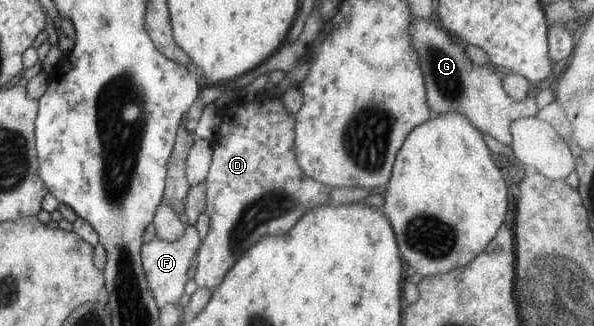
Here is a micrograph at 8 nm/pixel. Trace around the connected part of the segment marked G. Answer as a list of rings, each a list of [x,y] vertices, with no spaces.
[[[435,16],[431,19],[413,17],[409,27],[411,44],[419,54],[424,74],[426,99],[434,116],[449,111],[467,115],[471,124],[482,133],[489,134],[505,145],[512,141],[510,124],[521,117],[536,116],[539,111],[535,98],[527,97],[521,102],[513,100],[504,89],[500,75],[486,65],[474,65],[465,55],[465,47],[440,26]]]

